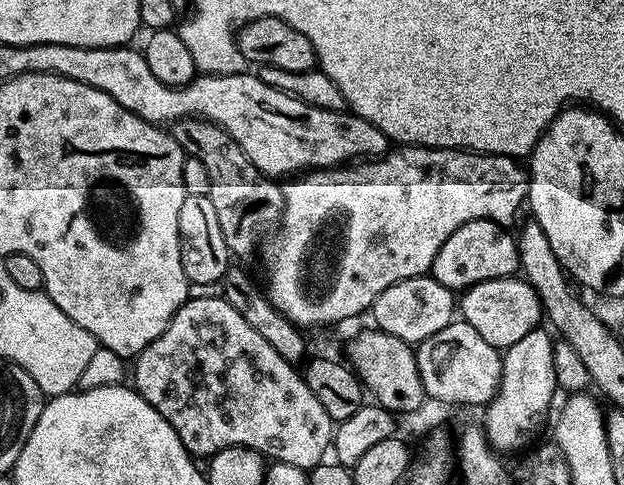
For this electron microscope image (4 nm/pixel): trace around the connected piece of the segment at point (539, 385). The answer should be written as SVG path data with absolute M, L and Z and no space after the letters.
M535 328L518 339L512 347L505 349L502 359L501 384L497 394L493 397L485 409L486 420L484 427L489 442L495 451L505 454L512 450L518 450L522 446L527 447L532 441L531 438L536 430L543 424L552 404L554 392L557 393L558 387L555 382L554 346L555 341L542 330Z

